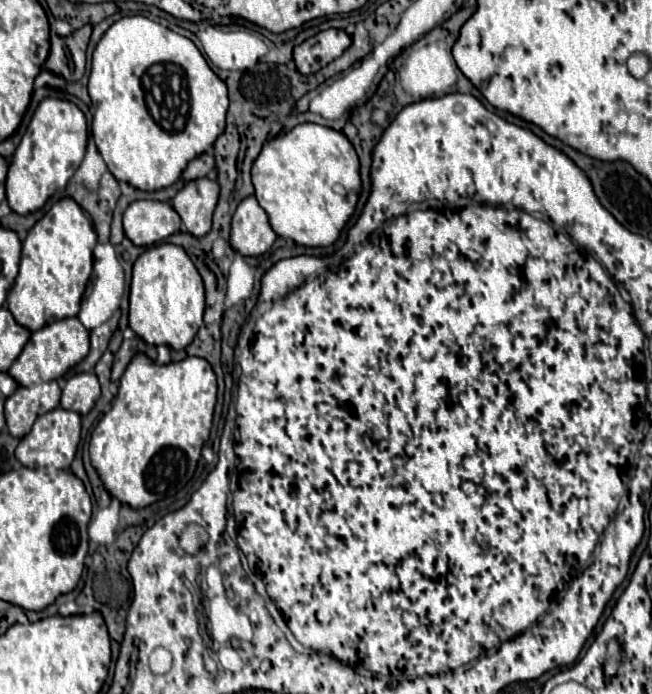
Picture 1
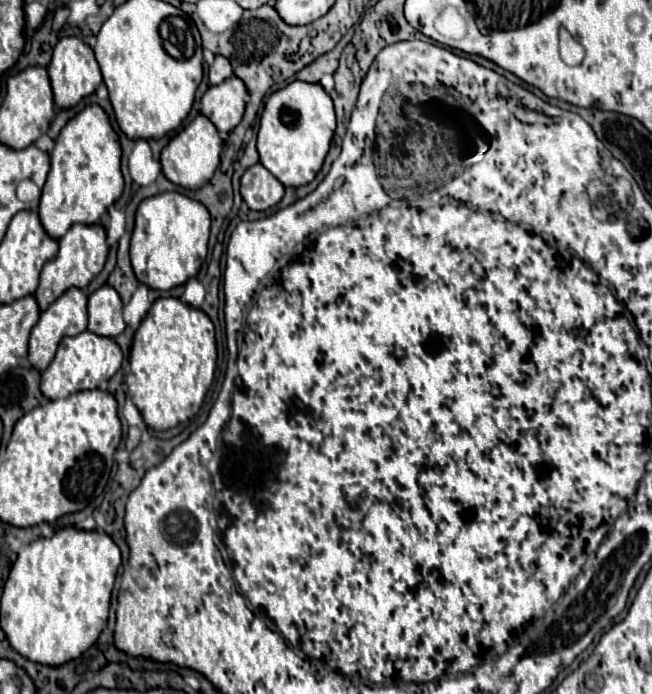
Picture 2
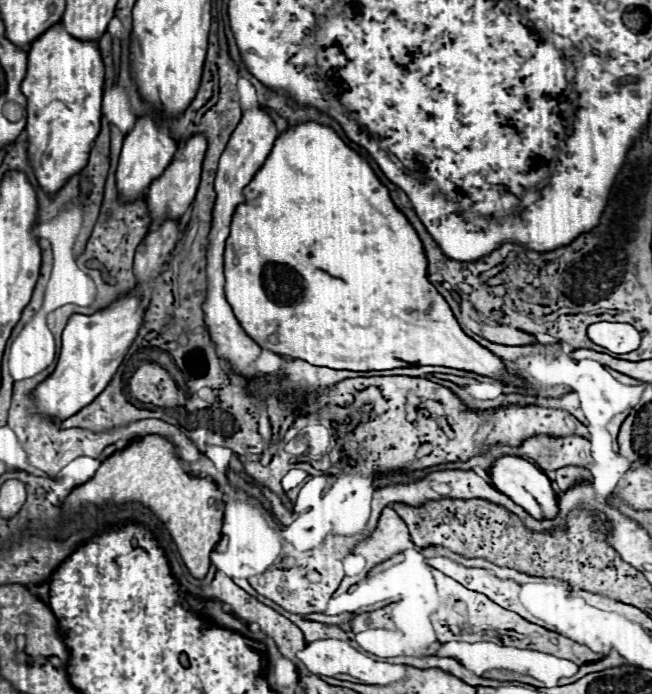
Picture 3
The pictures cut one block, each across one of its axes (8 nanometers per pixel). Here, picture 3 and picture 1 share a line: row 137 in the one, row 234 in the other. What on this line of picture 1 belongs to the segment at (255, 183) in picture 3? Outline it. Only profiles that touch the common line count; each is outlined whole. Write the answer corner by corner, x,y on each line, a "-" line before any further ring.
298,124
264,144
252,164
252,182
256,186
258,204
266,210
270,226
278,236
302,246
330,246
338,240
344,224
354,212
360,190
358,168
358,156
342,132
320,124

